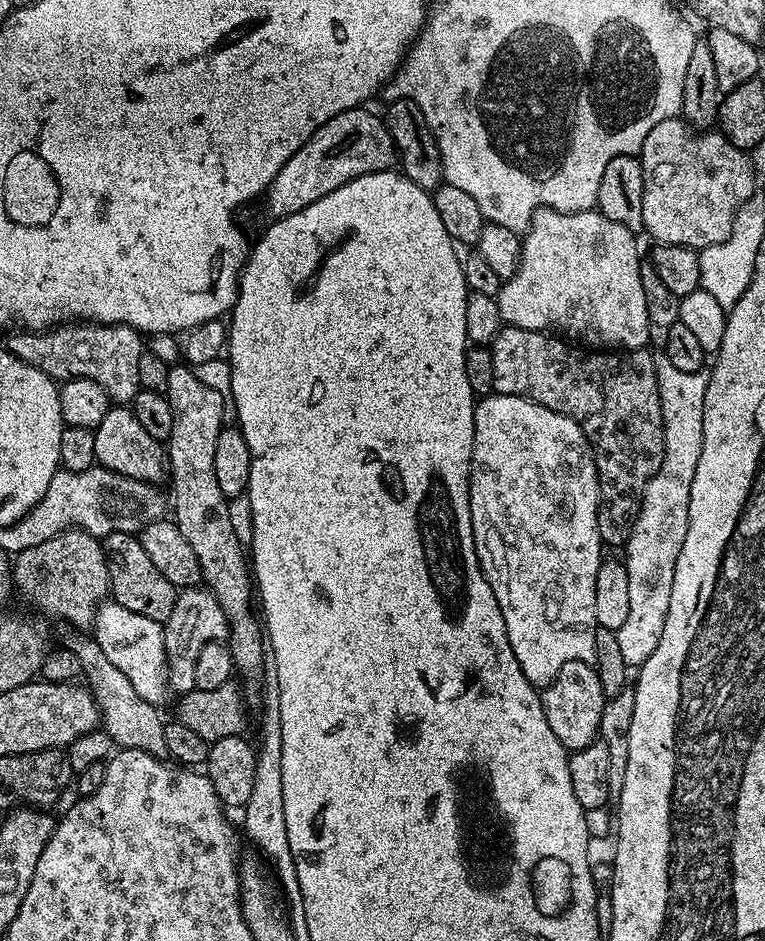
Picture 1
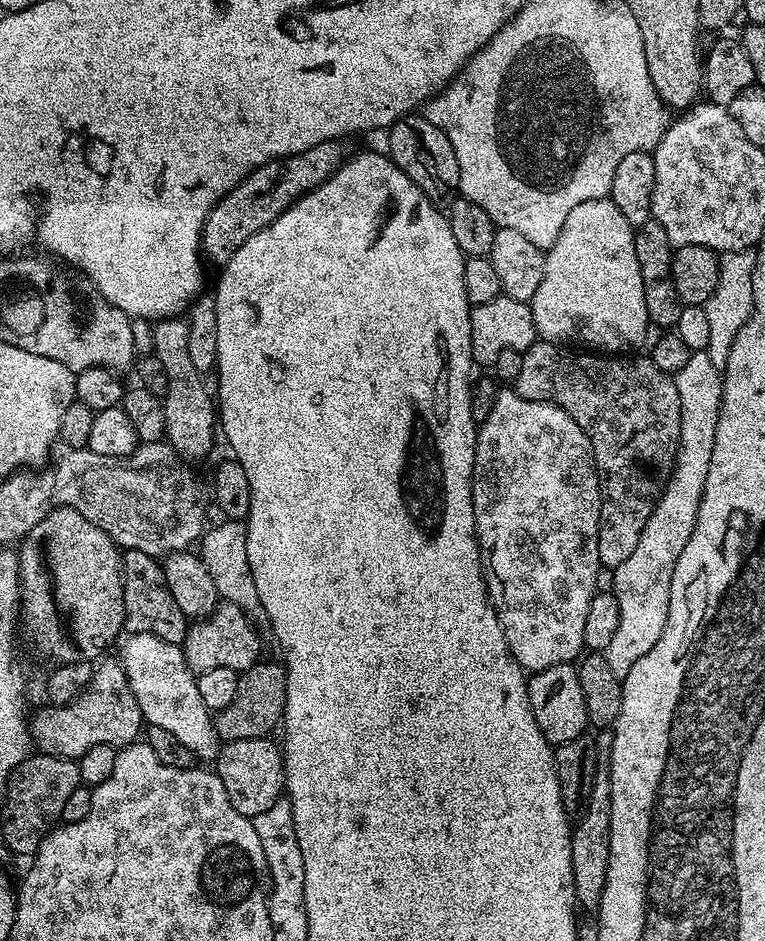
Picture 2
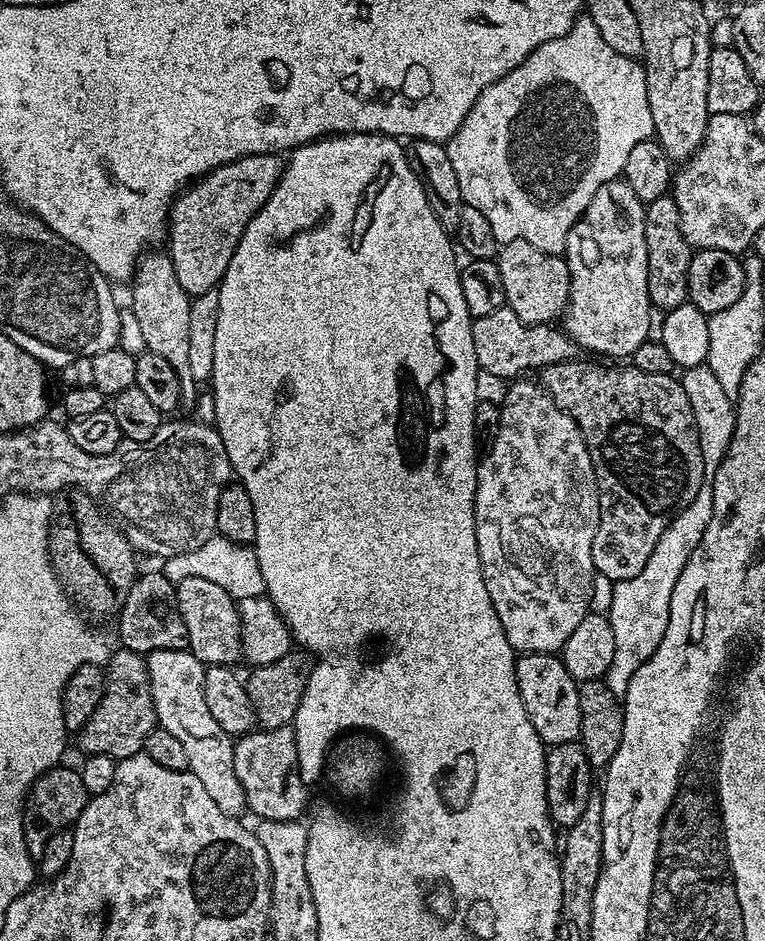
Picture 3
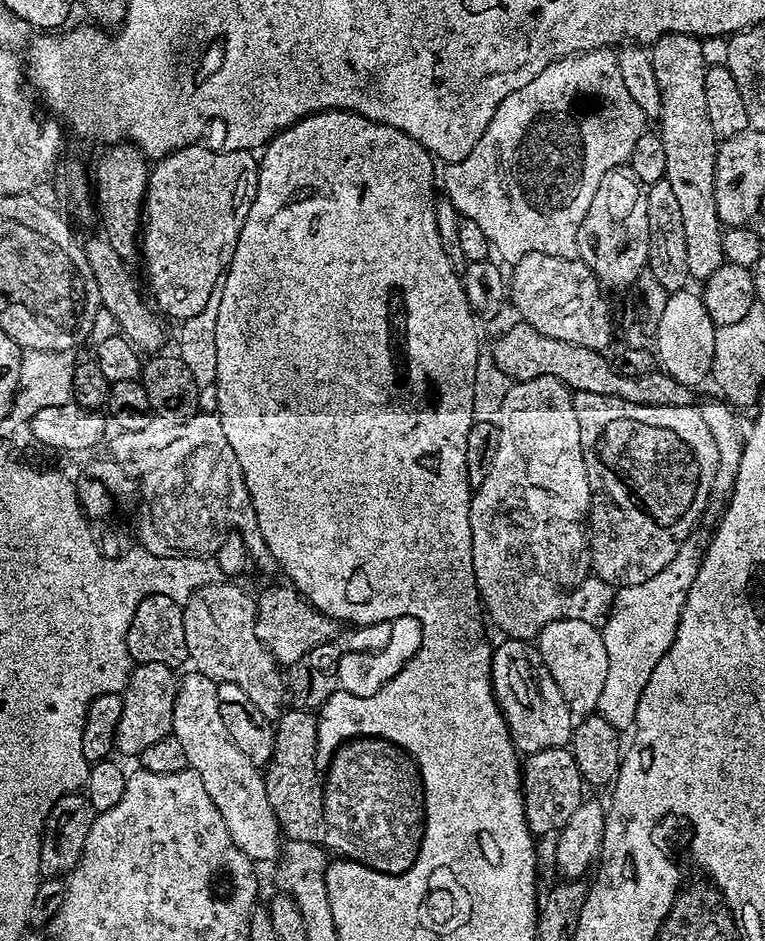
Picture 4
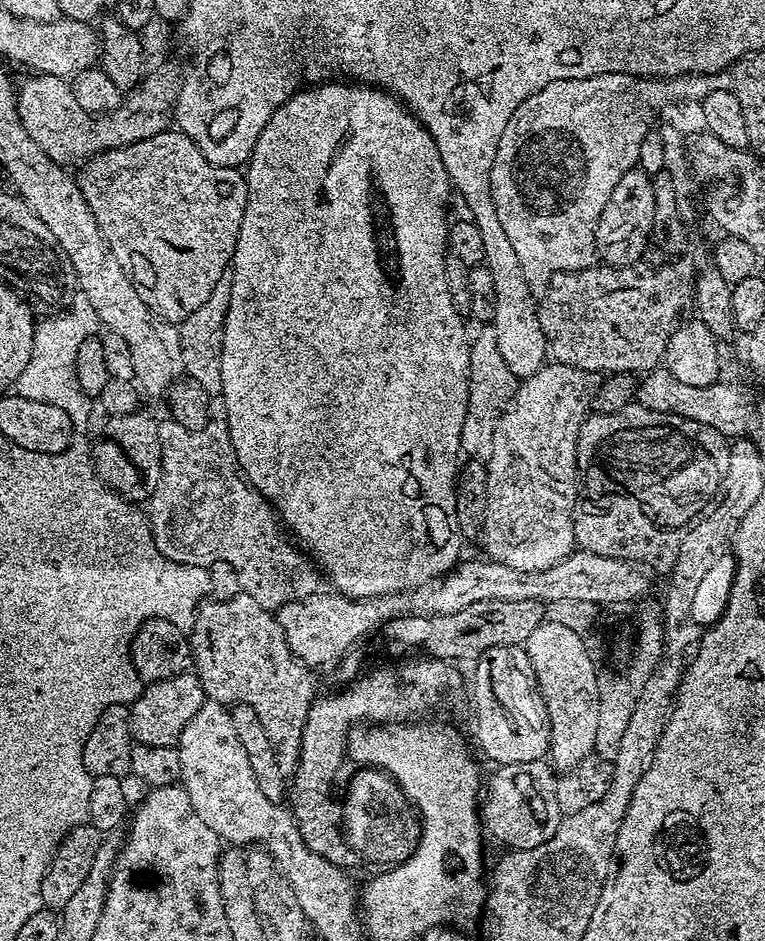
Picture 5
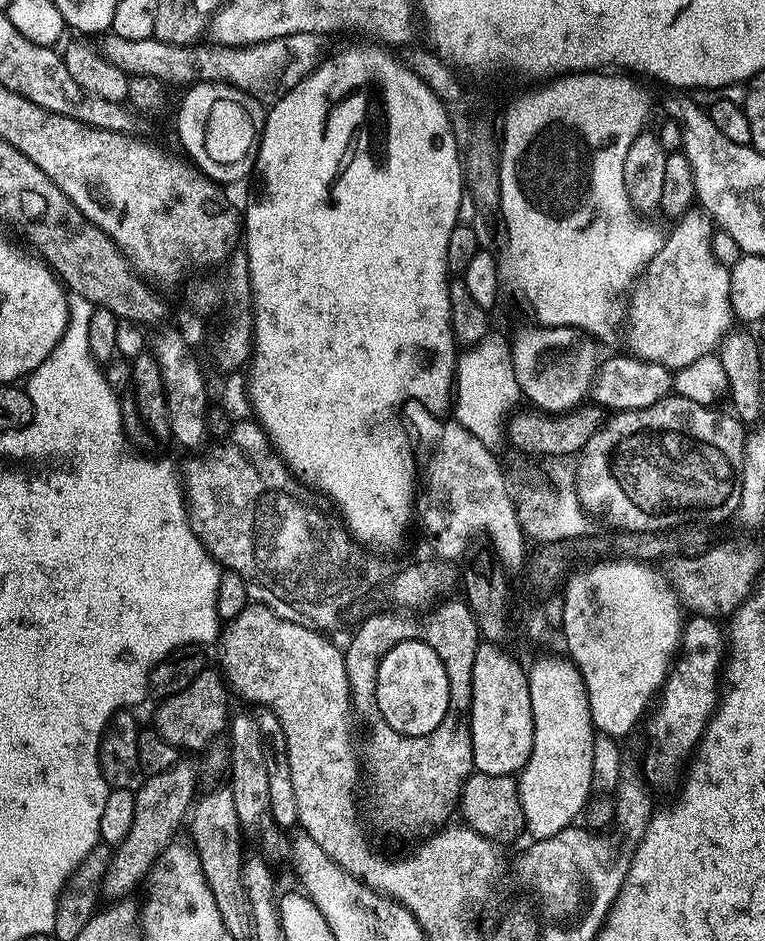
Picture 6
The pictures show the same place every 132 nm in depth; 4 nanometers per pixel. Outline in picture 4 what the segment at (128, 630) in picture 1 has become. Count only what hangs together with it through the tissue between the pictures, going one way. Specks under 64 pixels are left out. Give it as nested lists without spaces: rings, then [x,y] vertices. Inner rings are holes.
[[[191,670],[179,677],[174,698],[174,718],[172,719],[172,735],[182,742],[186,750],[188,767],[194,769],[198,778],[206,782],[206,794],[210,794],[210,802],[218,806],[218,814],[222,814],[222,822],[226,822],[226,830],[230,830],[230,838],[238,850],[242,850],[252,861],[275,861],[282,851],[282,833],[280,824],[274,818],[274,810],[270,810],[270,798],[266,798],[266,786],[261,769],[230,742],[230,734],[226,734],[226,726],[222,726],[222,714],[218,714],[218,690],[216,681],[206,678],[199,670]]]

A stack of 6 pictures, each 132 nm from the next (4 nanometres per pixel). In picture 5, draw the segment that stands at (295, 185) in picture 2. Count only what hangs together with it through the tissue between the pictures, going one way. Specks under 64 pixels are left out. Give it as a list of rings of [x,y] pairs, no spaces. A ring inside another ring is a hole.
[[[167,130],[152,138],[146,138],[145,141],[126,145],[124,148],[101,151],[99,154],[93,155],[83,165],[83,168],[84,173],[78,176],[81,192],[97,216],[97,222],[112,244],[113,251],[123,257],[136,288],[142,294],[142,302],[146,302],[146,306],[150,306],[150,310],[154,314],[158,314],[163,320],[169,320],[172,324],[179,325],[180,321],[190,318],[190,314],[194,314],[194,310],[198,310],[198,306],[202,306],[202,302],[206,302],[206,298],[210,298],[214,286],[218,286],[218,278],[222,278],[229,271],[232,255],[238,246],[242,218],[246,214],[248,181],[245,173],[239,167],[227,168],[216,163],[206,155],[205,149],[192,137],[187,136],[183,130],[176,130],[176,132]]]

